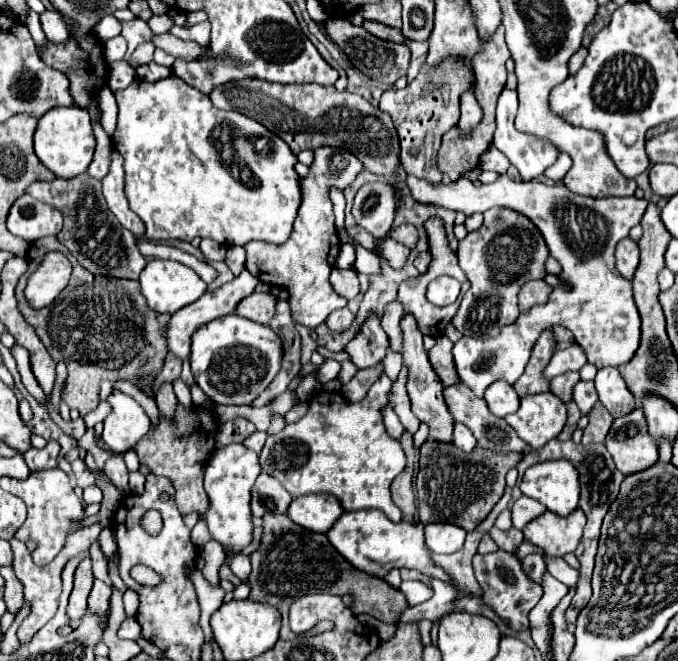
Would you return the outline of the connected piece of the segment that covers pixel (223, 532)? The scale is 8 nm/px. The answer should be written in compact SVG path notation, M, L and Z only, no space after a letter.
M231 443L223 449L217 449L205 469L205 491L211 503L203 519L211 531L211 537L221 545L225 545L227 549L233 549L233 553L239 553L251 541L253 525L251 525L249 499L251 499L251 487L259 477L259 473L261 467L257 453L247 449L243 443Z

